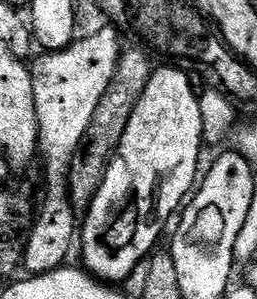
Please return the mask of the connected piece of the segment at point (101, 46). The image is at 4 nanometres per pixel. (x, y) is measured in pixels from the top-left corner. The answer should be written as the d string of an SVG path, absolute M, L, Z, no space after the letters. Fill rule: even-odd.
M105 25L99 31L91 35L75 38L70 46L63 51L51 51L42 53L35 63L29 64L32 77L32 97L36 105L36 121L38 122L38 147L40 150L40 163L46 166L46 200L42 208L37 208L32 219L32 226L28 231L28 238L24 243L22 261L25 270L30 275L43 275L49 271L55 271L57 267L67 266L70 250L75 250L76 236L80 231L80 219L73 205L70 203L70 170L72 169L72 157L96 113L96 105L108 93L112 81L116 77L118 58L122 55L124 44L121 43L119 32L113 26Z

